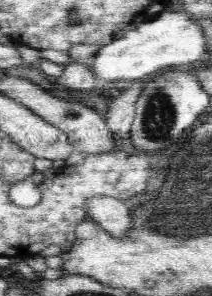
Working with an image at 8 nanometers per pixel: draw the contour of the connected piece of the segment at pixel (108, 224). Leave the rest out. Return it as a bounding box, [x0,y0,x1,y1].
[85,196,131,238]

